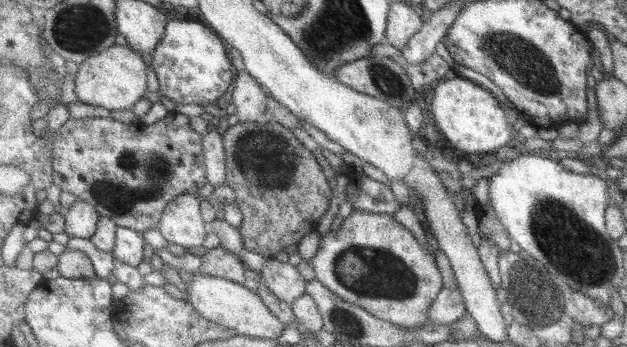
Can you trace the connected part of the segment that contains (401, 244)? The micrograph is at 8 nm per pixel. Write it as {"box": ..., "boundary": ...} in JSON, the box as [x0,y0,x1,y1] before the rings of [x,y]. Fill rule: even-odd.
{"box":[309,210,443,331],"boundary":[[[356,210],[344,220],[339,230],[329,230],[319,237],[320,248],[315,257],[309,260],[316,271],[316,279],[346,301],[364,307],[376,319],[398,325],[402,329],[412,331],[428,322],[428,308],[443,288],[433,248],[430,247],[429,251],[422,249],[416,237],[396,219],[392,219],[392,215]]]}

